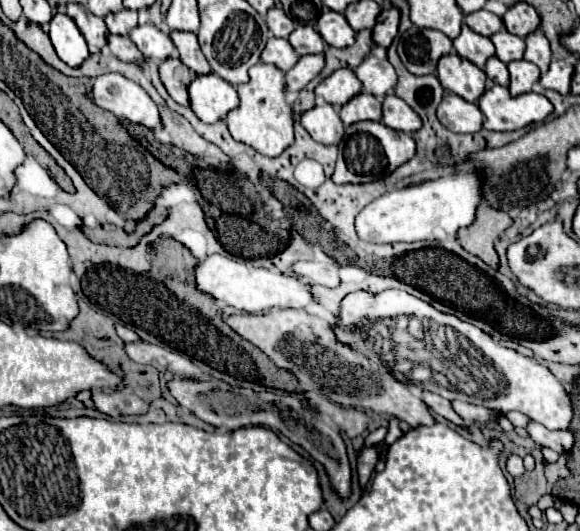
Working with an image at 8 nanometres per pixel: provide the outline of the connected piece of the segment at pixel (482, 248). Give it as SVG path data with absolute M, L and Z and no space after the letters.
M481 205L475 223L459 231L459 241L465 251L483 259L489 267L499 269L499 255L495 251L495 241L511 225L513 217L509 217L509 213L495 209L491 205Z

